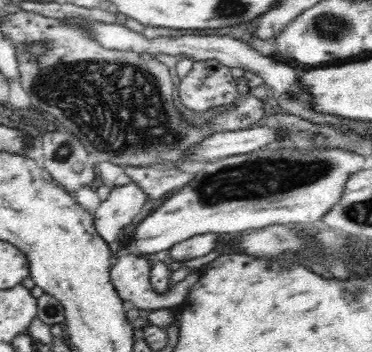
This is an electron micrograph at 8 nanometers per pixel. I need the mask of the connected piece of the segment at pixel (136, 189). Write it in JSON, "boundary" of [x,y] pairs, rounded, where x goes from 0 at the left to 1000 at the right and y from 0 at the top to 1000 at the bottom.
{"boundary":[[[355,511],[333,528],[309,528],[253,611],[253,642],[263,665],[293,693],[309,699],[333,645],[376,634],[390,614],[392,588],[411,568],[382,528]]]}

